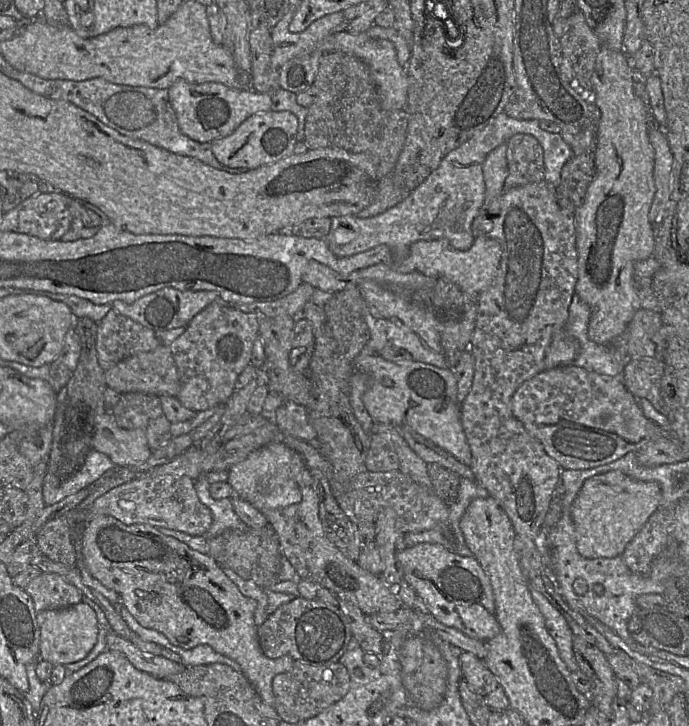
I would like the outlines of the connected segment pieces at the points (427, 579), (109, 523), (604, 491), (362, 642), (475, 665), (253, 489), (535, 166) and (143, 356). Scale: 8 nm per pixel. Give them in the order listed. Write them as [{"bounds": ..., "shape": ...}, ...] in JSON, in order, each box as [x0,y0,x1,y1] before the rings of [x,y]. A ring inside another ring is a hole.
[{"bounds":[397,543,501,641],"shape":[[[420,543],[403,549],[397,559],[405,579],[422,599],[428,613],[439,622],[482,641],[489,641],[501,632],[489,577],[474,556],[460,556],[439,544]]]},{"bounds":[82,515,295,707],"shape":[[[98,515],[83,527],[82,556],[90,574],[119,595],[122,604],[141,626],[164,634],[172,644],[181,648],[209,645],[216,652],[233,659],[261,699],[274,707],[273,678],[290,671],[295,660],[287,655],[276,659],[264,655],[258,639],[258,626],[254,622],[256,600],[244,596],[210,555],[166,536],[149,524],[127,525],[112,516]]]},{"bounds":[571,470,661,559],"shape":[[[618,470],[588,478],[571,506],[579,554],[587,559],[621,555],[659,508],[661,497],[661,489],[656,482],[636,480]]]},{"bounds":[339,600,384,658],"shape":[[[340,600],[339,608],[348,617],[352,636],[364,652],[374,653],[379,658],[383,653],[384,635],[369,625],[362,610],[347,600]]]},{"bounds":[459,652,499,696],"shape":[[[462,652],[459,656],[462,678],[475,693],[486,696],[494,691],[499,682],[484,661],[470,652]]]},{"bounds":[227,443,305,511],"shape":[[[271,443],[250,453],[243,461],[229,469],[227,482],[234,489],[234,494],[250,503],[259,511],[286,507],[298,503],[302,493],[297,483],[297,476],[305,467],[302,457],[284,443]]]},{"bounds":[504,134,544,190],"shape":[[[515,134],[507,142],[508,176],[504,190],[544,180],[543,149],[530,134]]]},{"bounds":[105,345,180,397],"shape":[[[160,345],[150,352],[143,352],[123,359],[105,371],[106,385],[124,394],[141,392],[156,396],[177,397],[180,391],[178,370],[169,346]]]}]

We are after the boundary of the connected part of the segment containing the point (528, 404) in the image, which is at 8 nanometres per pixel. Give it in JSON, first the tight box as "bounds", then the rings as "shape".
{"bounds":[512,364,669,469],"shape":[[[574,364],[545,370],[523,382],[512,397],[512,412],[561,469],[602,466],[629,452],[638,452],[652,440],[669,434],[644,416],[638,399],[619,377],[597,374]]]}

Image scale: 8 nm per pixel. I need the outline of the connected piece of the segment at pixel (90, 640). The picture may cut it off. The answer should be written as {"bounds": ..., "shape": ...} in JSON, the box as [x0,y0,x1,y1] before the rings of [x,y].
{"bounds":[37,602,99,665],"shape":[[[85,602],[75,605],[37,612],[40,627],[39,658],[53,665],[77,662],[92,650],[97,642],[99,623],[94,609]]]}

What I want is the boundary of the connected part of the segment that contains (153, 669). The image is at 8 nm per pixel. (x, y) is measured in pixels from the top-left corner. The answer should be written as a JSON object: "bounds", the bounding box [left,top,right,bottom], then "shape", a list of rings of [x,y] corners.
{"bounds":[106,630,186,679],"shape":[[[113,630],[106,636],[107,649],[121,652],[138,670],[146,672],[157,679],[168,677],[182,672],[186,666],[166,659],[161,655],[153,655],[140,651],[133,643],[123,639]]]}

